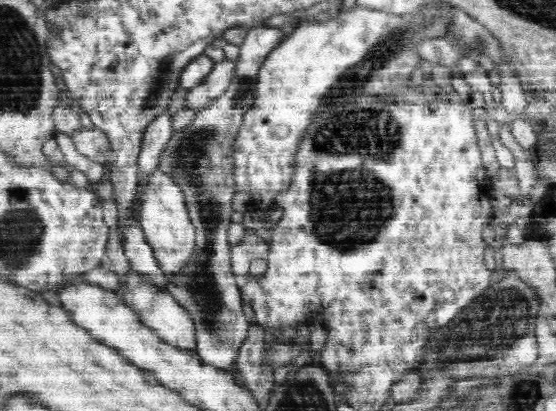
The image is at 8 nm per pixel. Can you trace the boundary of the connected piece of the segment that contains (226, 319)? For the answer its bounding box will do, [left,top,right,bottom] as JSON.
[157,26,285,370]

